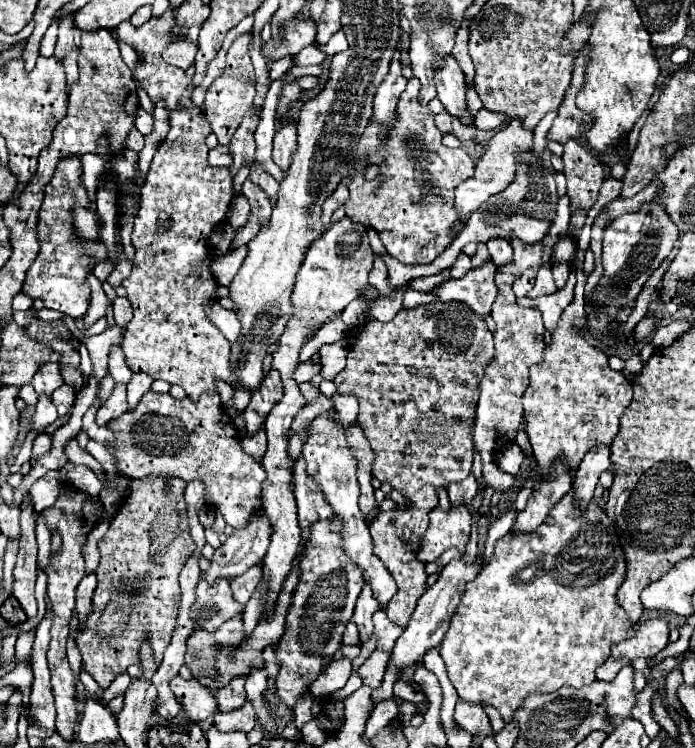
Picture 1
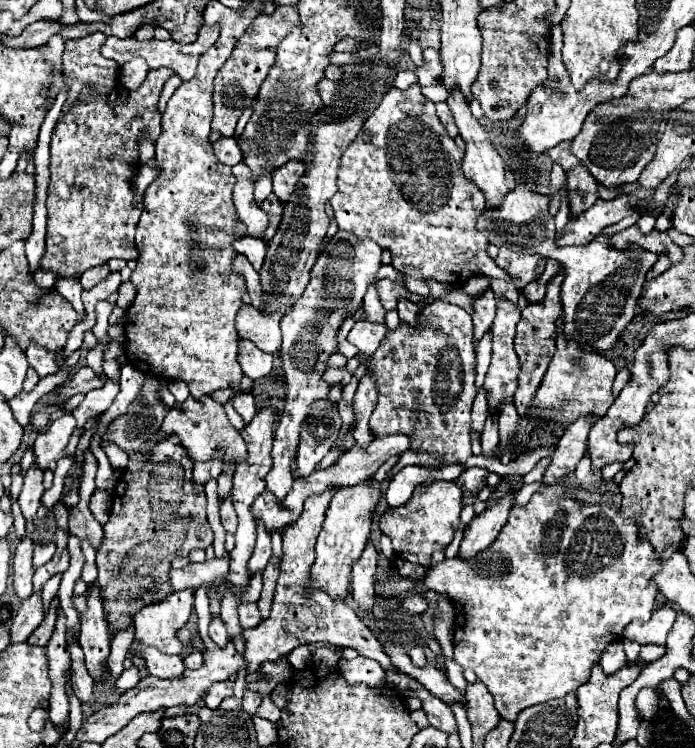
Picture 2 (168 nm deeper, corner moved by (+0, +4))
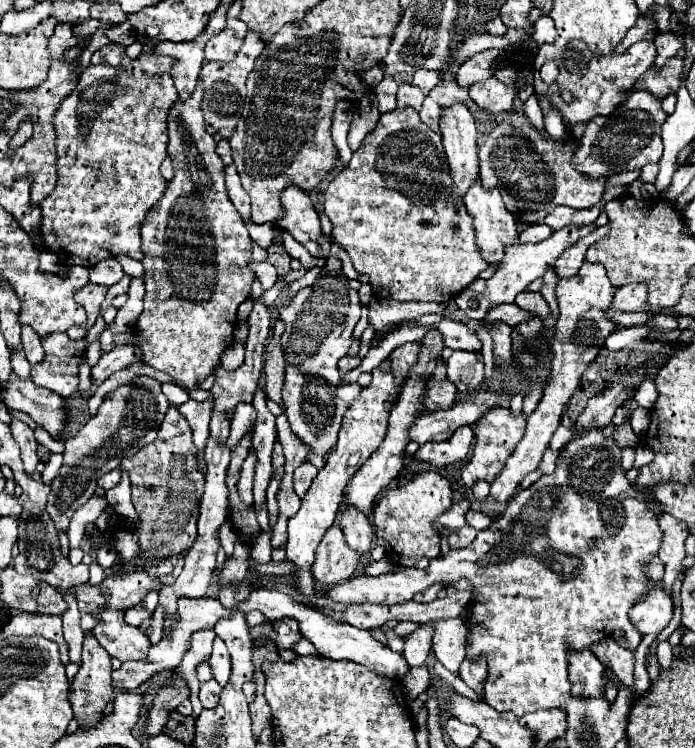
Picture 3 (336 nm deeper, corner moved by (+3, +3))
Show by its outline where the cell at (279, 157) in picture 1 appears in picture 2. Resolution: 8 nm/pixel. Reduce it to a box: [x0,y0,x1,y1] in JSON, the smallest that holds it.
[272,161,306,205]

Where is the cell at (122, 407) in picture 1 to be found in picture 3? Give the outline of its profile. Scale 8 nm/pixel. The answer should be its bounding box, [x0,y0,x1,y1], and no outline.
[41,454,63,485]

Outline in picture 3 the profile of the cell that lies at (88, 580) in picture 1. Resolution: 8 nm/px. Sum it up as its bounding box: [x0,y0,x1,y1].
[69,632,113,726]

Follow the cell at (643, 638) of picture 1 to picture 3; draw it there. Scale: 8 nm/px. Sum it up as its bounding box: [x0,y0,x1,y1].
[629,588,673,634]

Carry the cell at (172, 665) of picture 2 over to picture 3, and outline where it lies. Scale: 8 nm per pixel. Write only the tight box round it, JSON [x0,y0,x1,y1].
[93,610,153,662]

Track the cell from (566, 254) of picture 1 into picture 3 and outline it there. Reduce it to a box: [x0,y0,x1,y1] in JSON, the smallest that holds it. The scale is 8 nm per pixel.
[323,108,489,302]

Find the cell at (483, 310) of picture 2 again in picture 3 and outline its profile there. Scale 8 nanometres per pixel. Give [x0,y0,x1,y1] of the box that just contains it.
[447,350,483,394]

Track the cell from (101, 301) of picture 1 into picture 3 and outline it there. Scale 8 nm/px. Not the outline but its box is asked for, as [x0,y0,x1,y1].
[79,359,91,393]

